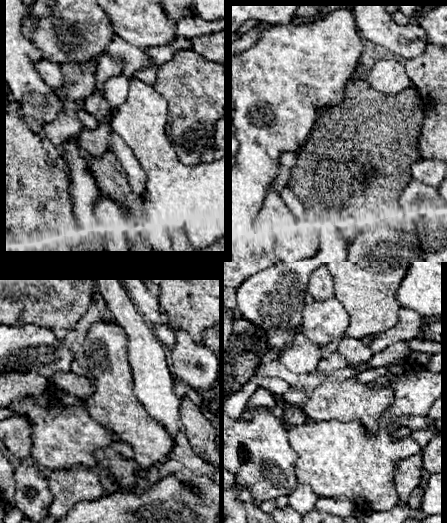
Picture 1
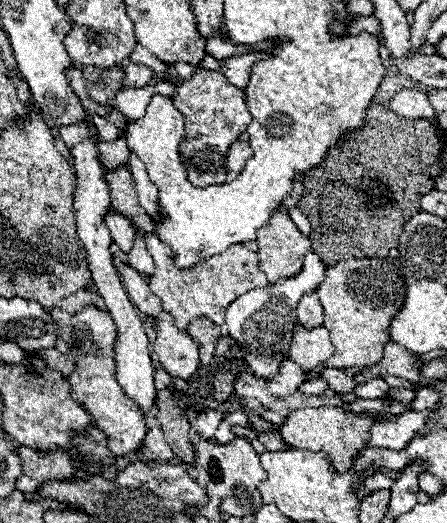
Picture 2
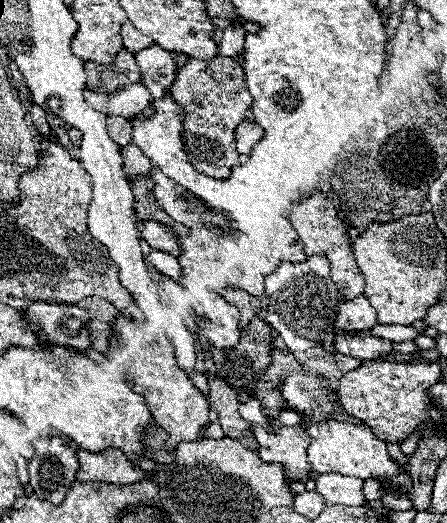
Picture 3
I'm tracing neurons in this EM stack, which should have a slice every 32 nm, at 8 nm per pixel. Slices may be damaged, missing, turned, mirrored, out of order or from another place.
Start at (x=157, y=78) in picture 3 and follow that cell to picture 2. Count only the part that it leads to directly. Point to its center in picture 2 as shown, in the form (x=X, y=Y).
(x=135, y=76)

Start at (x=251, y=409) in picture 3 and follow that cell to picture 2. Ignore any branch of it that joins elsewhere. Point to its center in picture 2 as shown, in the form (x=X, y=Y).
(x=207, y=423)

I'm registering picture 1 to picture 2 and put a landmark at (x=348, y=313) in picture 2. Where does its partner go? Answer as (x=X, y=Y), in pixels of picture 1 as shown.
(x=358, y=283)

